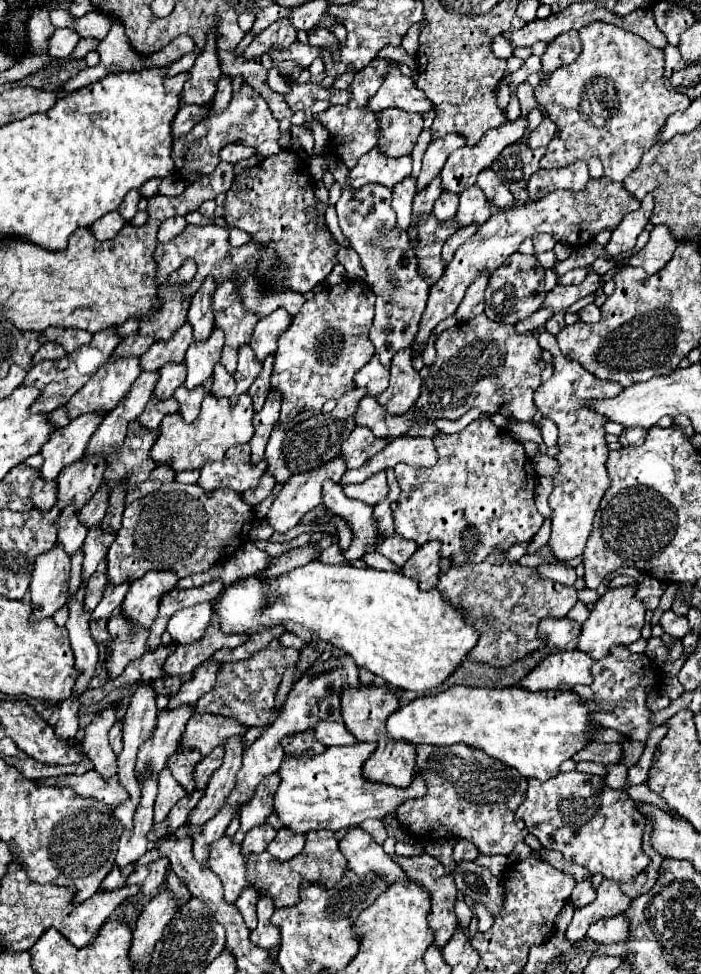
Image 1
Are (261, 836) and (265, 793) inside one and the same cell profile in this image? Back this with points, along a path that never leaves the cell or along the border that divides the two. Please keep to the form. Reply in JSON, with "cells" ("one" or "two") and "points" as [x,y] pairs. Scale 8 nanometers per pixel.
{"cells":"two","points":[[240,844],[242,844],[246,833],[250,829],[267,823]]}

